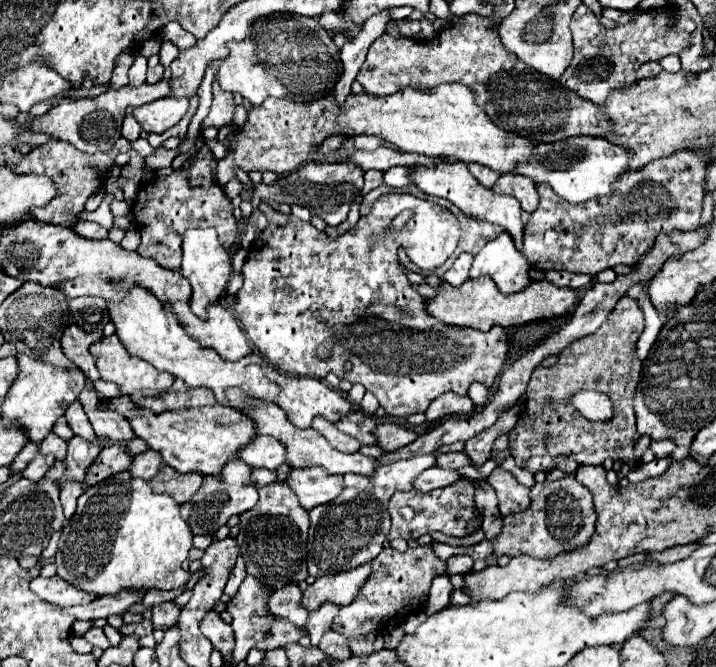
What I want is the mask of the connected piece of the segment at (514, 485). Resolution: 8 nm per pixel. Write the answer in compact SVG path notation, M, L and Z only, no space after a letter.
M496 466L492 470L492 474L488 476L488 484L498 494L502 516L508 516L512 512L524 512L530 506L530 490L516 482L516 478L502 466Z

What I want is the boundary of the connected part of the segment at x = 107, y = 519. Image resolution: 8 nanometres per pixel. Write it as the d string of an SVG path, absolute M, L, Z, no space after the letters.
M120 472L82 492L74 516L62 528L54 564L62 580L96 596L122 590L176 590L190 580L182 570L190 548L192 530L180 518L180 504L168 494L152 492L146 480Z

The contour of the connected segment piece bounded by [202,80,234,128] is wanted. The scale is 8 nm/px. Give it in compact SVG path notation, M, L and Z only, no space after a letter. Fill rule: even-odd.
M214 80L212 88L214 88L212 108L210 108L208 118L202 122L202 128L208 128L208 126L222 128L222 126L232 124L232 116L234 116L234 98L232 98L232 94L222 90L216 80Z

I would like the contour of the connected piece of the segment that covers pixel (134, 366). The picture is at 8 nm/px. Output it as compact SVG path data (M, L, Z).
M112 334L108 338L102 338L96 344L92 344L90 352L96 356L96 368L102 376L102 380L118 384L122 394L132 394L132 390L146 390L146 392L152 392L152 394L166 392L174 382L172 374L160 372L150 362L144 362L142 358L136 358L136 356L128 354L128 350L124 348L124 344L120 342L120 338L116 334Z

